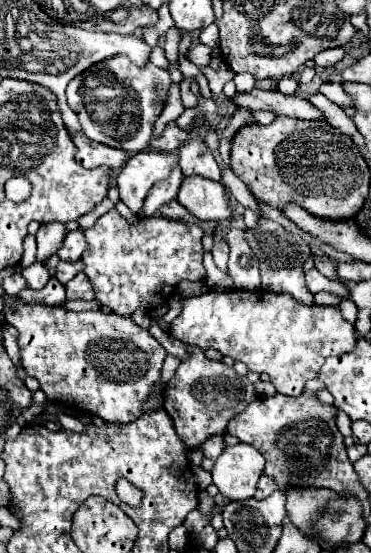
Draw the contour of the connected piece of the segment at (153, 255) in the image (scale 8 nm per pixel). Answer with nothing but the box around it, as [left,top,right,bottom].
[83,209,205,317]

